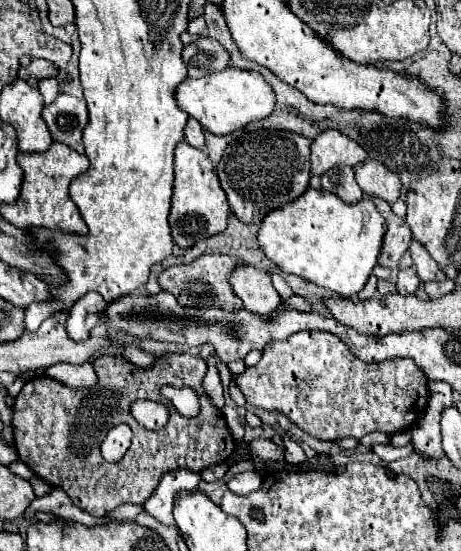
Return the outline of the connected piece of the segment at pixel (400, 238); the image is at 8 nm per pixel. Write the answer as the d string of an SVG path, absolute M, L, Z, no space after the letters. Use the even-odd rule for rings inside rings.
M372 197L376 209L380 211L380 215L386 219L386 233L384 233L384 247L380 249L380 259L378 265L388 267L388 269L396 269L398 261L402 257L402 253L408 249L410 241L412 241L412 233L408 223L394 215L394 211L390 209L390 205L384 199L376 199Z

